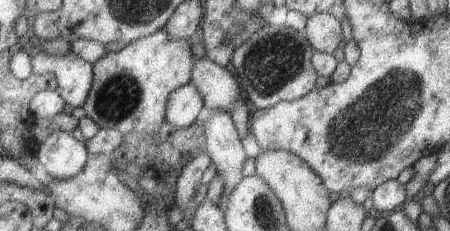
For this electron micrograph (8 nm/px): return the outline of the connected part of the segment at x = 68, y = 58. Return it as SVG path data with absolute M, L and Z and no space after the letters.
M35 44L27 50L33 74L53 73L57 82L56 93L79 113L91 89L92 64L79 59L71 50L54 57L43 53Z

